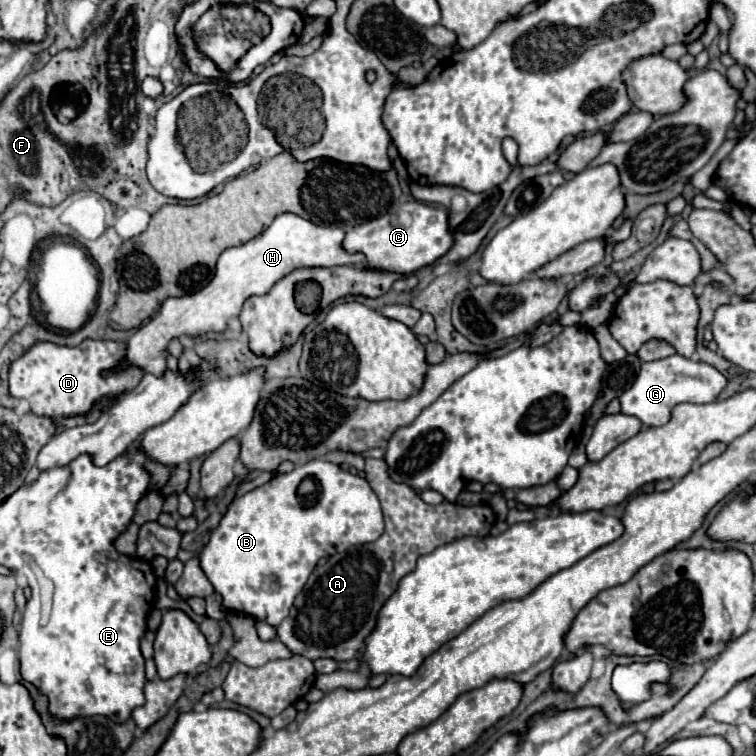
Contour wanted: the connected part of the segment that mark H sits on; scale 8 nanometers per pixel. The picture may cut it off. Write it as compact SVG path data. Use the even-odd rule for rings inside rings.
M296 214L276 216L274 222L256 238L248 240L242 246L228 248L222 252L216 266L216 276L206 288L190 296L168 298L162 304L160 314L156 314L150 322L142 324L134 332L134 336L128 340L126 362L144 368L150 374L160 376L166 370L166 356L168 356L166 346L172 338L182 334L198 336L210 330L224 332L228 326L228 318L240 314L246 298L266 294L274 286L274 282L278 282L278 278L284 278L294 268L304 268L304 266L332 268L332 266L344 266L344 264L350 264L350 266L364 264L366 256L362 252L344 250L342 246L344 236L346 236L344 228L318 226Z

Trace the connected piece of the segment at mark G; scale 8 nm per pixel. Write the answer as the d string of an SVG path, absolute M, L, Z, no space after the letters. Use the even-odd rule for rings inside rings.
M680 354L668 356L664 360L654 360L654 362L644 362L640 366L638 376L634 378L632 386L620 394L620 412L628 416L636 416L642 426L652 428L652 426L662 426L670 420L670 410L676 404L682 402L696 402L696 404L706 404L714 402L722 388L726 386L726 378L712 368L710 364L704 362L694 362L688 360Z

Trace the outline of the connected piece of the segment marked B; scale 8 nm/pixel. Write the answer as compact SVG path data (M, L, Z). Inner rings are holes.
M310 460L308 464L296 466L290 474L282 474L268 484L246 492L244 496L238 496L228 506L218 528L200 552L200 566L214 590L222 594L224 608L278 626L288 616L294 598L304 588L322 556L340 552L344 546L378 540L382 532L382 510L370 484L358 474L342 470L338 464L328 460Z

